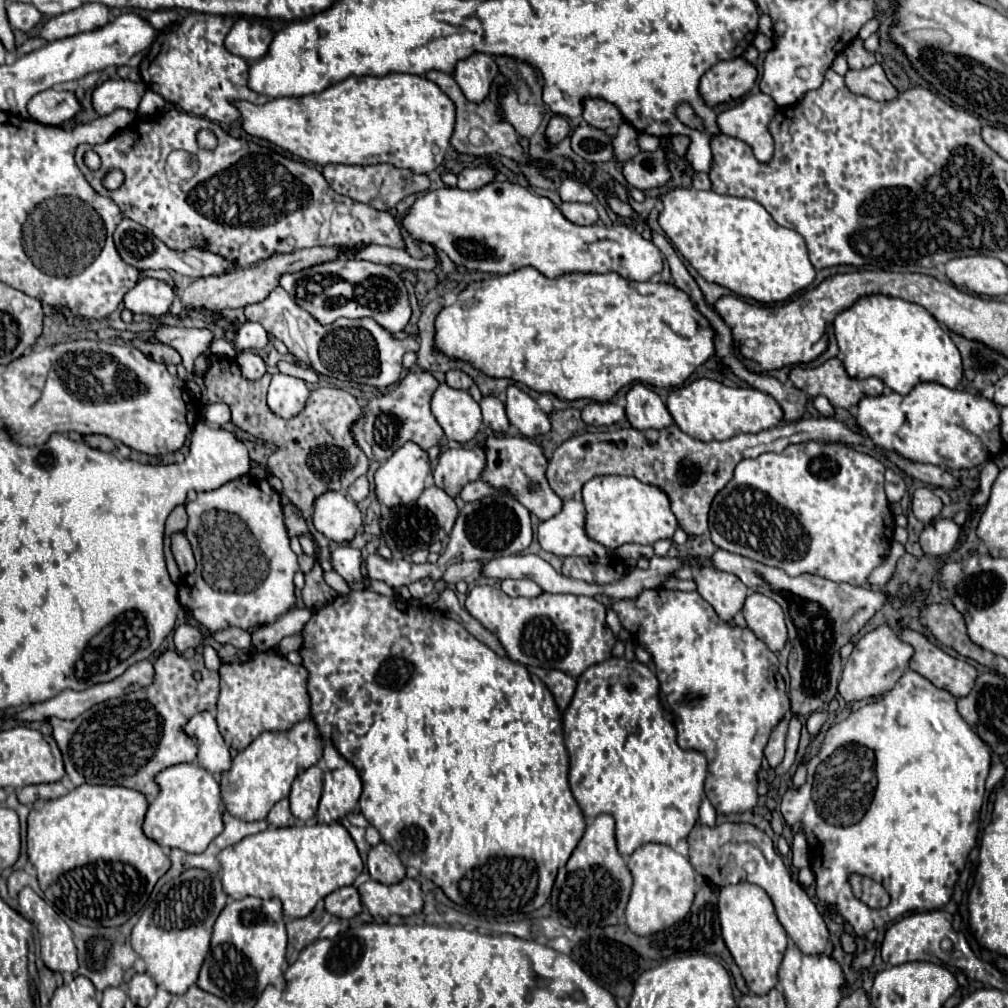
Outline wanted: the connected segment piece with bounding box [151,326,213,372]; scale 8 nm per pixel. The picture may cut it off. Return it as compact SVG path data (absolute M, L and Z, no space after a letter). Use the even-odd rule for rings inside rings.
M159 326L155 338L151 338L151 340L161 340L161 342L173 346L173 348L183 356L183 366L185 366L185 370L191 372L195 358L209 350L209 344L211 344L211 340L213 340L213 332L207 330L207 328L171 328L171 326Z

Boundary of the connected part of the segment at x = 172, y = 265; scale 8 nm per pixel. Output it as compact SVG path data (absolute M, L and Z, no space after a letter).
M123 218L121 224L117 226L115 230L115 246L117 246L117 252L119 256L139 268L139 270L169 270L173 274L179 274L179 276L185 276L185 278L205 278L205 276L221 276L221 274L227 274L231 270L235 270L237 266L229 260L229 258L223 258L219 254L213 254L209 250L201 250L201 248L187 248L187 250L173 250L169 248L165 242L161 242L157 236L153 236L151 232L151 238L149 238L149 230L143 228L141 224L129 220L129 218Z

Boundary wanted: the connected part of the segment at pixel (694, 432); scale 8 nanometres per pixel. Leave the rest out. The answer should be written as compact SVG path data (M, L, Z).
M695 380L687 386L673 388L667 396L667 408L675 424L697 440L727 440L741 432L757 434L781 422L781 406L765 392L755 388L729 388L717 380Z

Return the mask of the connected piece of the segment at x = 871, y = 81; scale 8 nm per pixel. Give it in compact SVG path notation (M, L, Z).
M879 64L863 70L847 70L845 84L853 94L869 96L873 100L893 100L893 96L897 96L895 86L887 80Z

